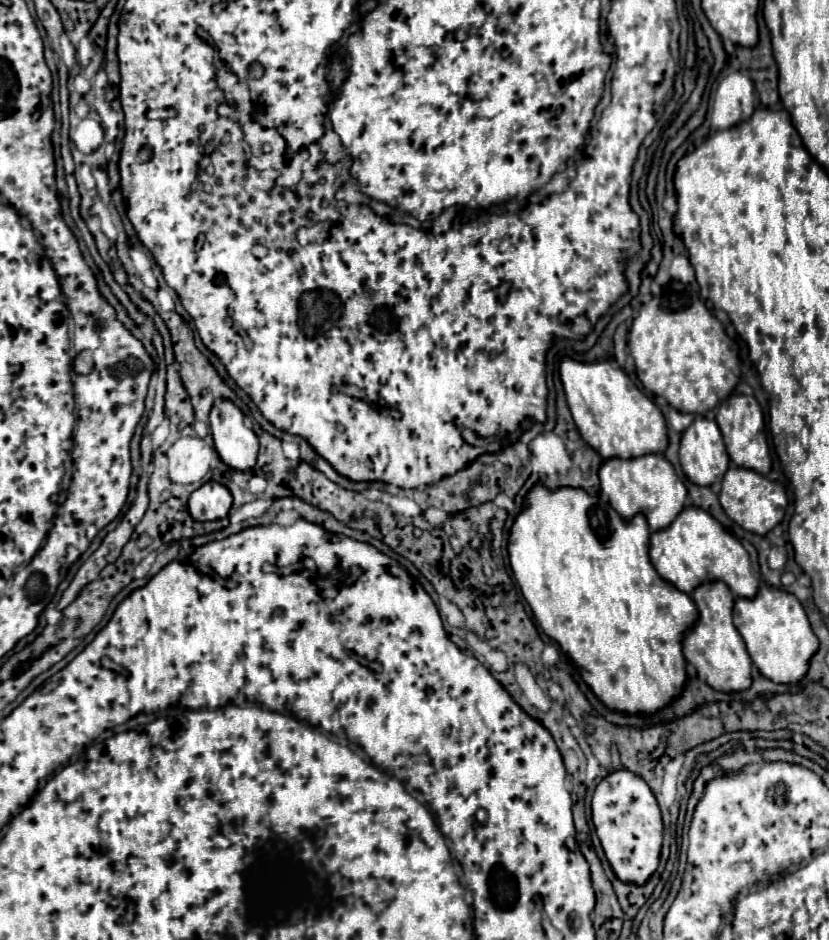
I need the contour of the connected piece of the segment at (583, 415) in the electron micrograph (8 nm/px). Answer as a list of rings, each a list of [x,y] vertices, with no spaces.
[[[564,359],[560,377],[580,435],[602,457],[640,457],[640,453],[666,451],[668,429],[662,411],[612,361],[578,363]]]

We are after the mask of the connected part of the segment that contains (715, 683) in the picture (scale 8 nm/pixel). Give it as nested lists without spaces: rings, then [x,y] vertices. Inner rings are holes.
[[[722,581],[704,583],[694,593],[692,599],[700,611],[700,619],[692,629],[688,629],[684,639],[684,657],[690,665],[696,667],[700,681],[712,685],[716,691],[732,693],[744,691],[752,683],[752,661],[746,651],[746,645],[732,623],[732,605],[736,597]]]

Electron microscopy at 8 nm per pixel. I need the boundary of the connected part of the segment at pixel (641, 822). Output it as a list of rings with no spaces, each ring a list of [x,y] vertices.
[[[626,769],[602,779],[592,797],[592,823],[616,877],[620,877],[620,881],[644,885],[658,869],[664,837],[660,809],[646,781]]]

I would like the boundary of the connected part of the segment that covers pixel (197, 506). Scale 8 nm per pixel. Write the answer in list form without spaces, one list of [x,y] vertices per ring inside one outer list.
[[[216,481],[204,483],[202,489],[196,489],[188,499],[188,511],[196,521],[224,519],[230,507],[232,507],[230,491]]]

